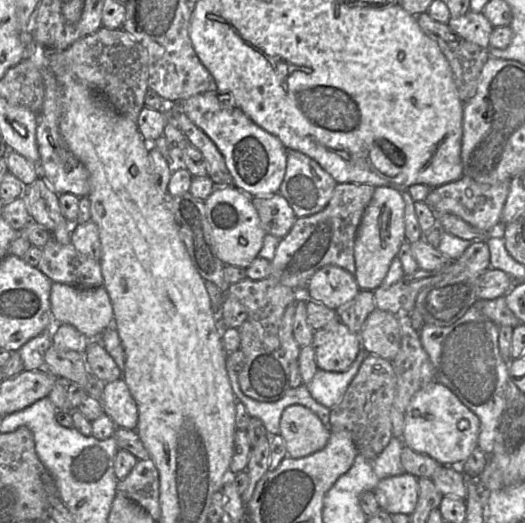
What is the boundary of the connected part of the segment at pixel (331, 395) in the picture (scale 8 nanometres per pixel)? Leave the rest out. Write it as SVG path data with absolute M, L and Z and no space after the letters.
M361 346L351 366L343 372L318 369L312 380L307 384L312 398L329 409L338 405L367 354Z

